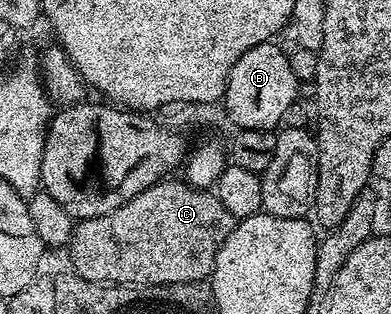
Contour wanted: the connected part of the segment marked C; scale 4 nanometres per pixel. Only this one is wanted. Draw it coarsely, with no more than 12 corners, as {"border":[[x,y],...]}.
{"border":[[145,188],[76,221],[108,286],[206,282],[236,221],[210,189]]}

